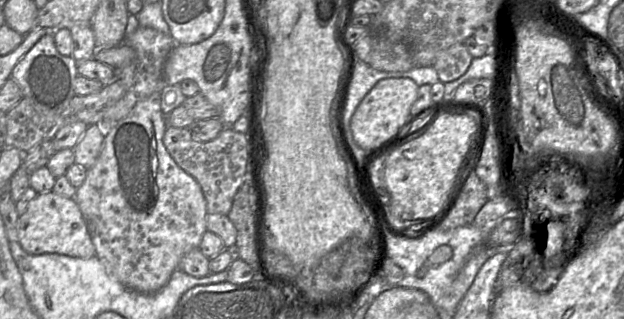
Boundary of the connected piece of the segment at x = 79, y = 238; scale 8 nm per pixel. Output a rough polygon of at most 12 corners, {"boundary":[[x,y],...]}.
{"boundary":[[38,194],[18,219],[29,254],[96,255],[76,200]]}

